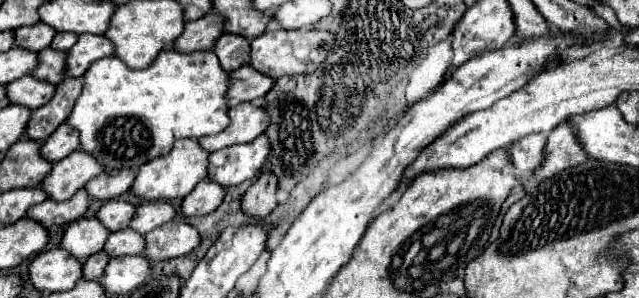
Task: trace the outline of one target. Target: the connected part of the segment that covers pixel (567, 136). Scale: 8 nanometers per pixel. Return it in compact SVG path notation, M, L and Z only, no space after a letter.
M560 124L554 128L548 136L546 148L544 148L544 162L534 170L534 180L540 182L544 178L550 178L570 166L586 162L586 152L582 152L582 146L578 140L574 140L574 130L570 124Z

